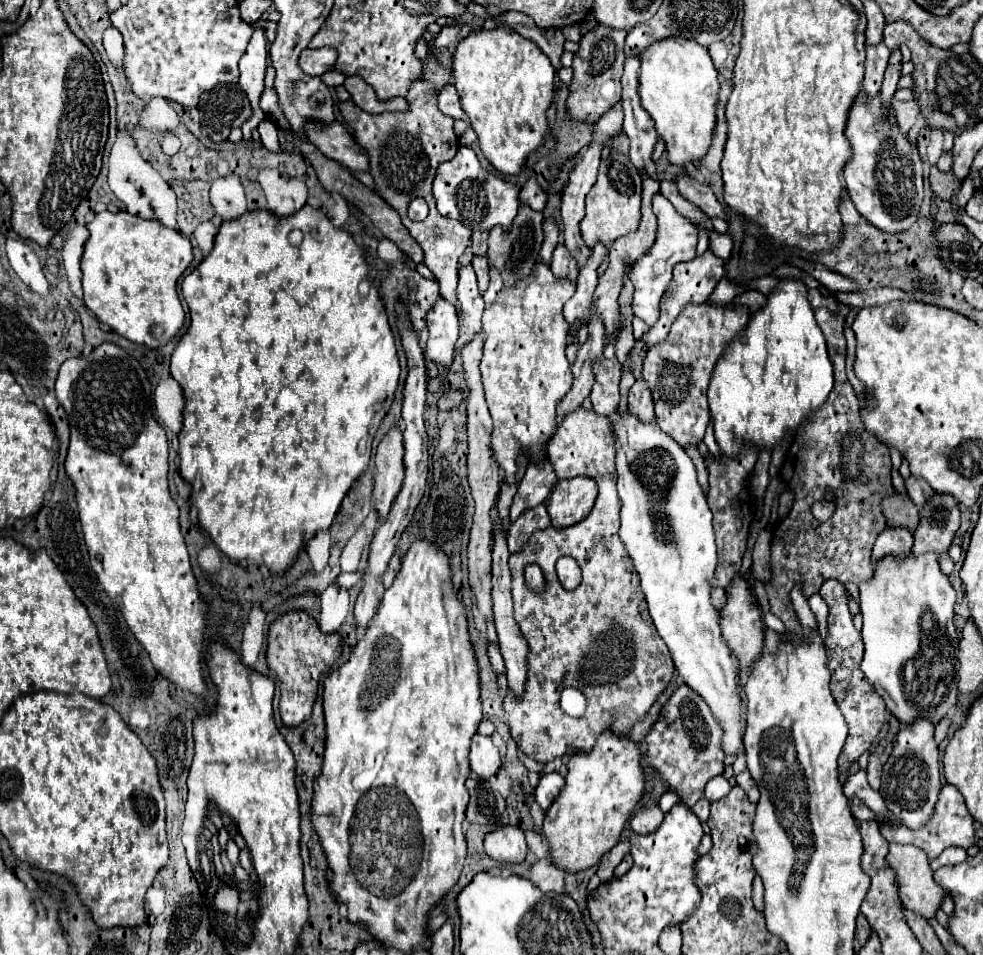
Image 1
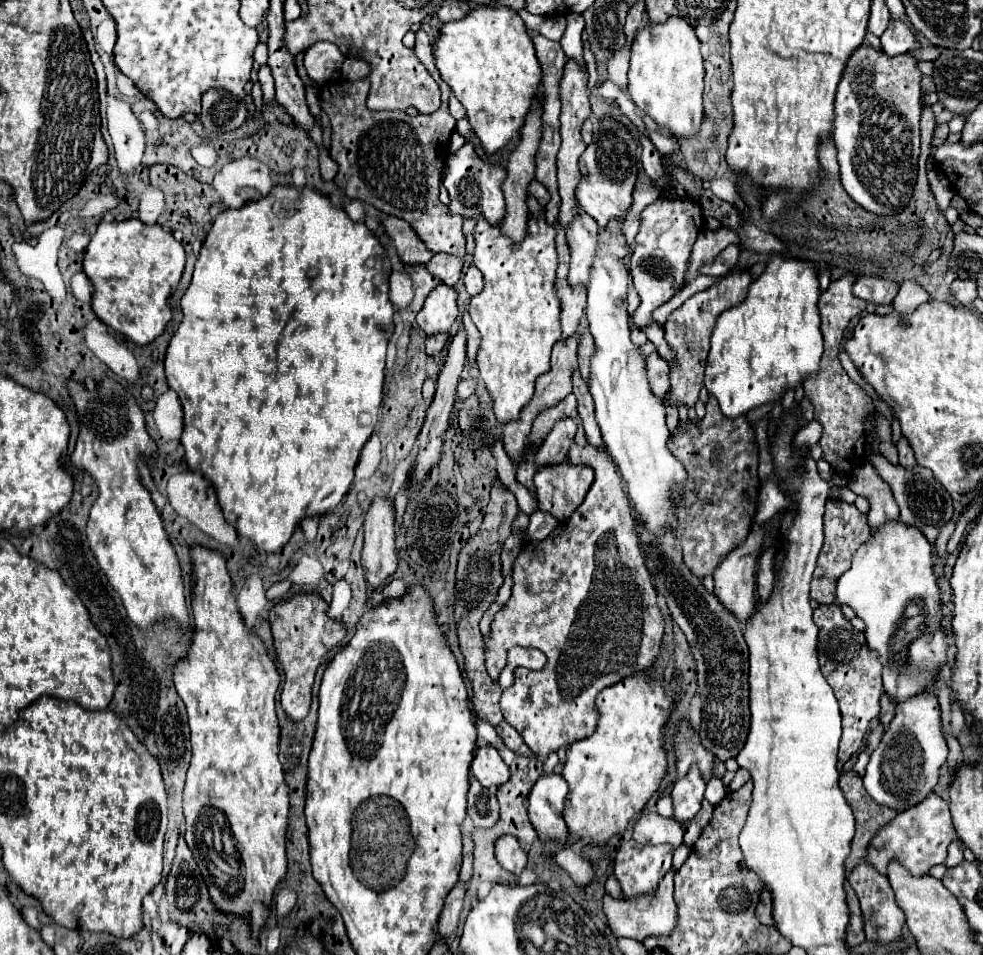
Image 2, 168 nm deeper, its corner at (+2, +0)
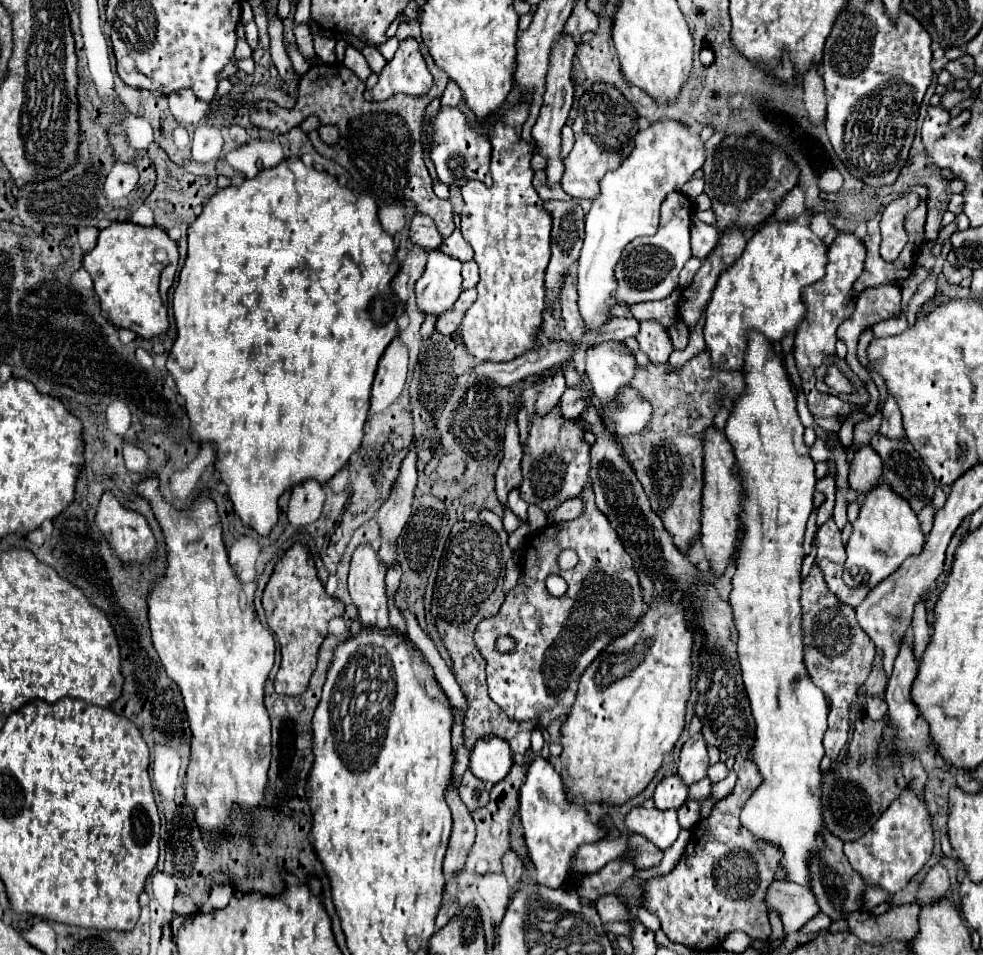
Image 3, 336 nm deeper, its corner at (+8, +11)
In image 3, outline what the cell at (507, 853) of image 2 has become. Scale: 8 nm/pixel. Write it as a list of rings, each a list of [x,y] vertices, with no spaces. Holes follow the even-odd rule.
[[[508,850],[502,858],[502,864],[504,864],[504,876],[506,876],[508,884],[512,888],[516,888],[516,884],[522,880],[522,874],[524,874],[524,868],[522,868],[522,862],[520,862],[518,854]]]

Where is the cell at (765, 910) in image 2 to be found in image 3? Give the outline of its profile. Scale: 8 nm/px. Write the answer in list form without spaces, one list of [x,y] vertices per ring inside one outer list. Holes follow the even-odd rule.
[[[776,880],[768,894],[766,894],[766,904],[772,910],[778,910],[784,922],[784,930],[796,932],[800,930],[812,916],[816,916],[820,912],[818,904],[816,904],[816,896],[814,892],[804,886],[798,884],[790,884],[790,882],[780,882]]]

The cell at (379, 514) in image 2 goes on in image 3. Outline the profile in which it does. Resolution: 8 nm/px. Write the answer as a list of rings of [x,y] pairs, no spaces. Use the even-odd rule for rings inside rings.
[[[368,544],[360,546],[350,562],[348,590],[364,628],[390,630],[384,576],[386,570],[378,562],[378,550]]]

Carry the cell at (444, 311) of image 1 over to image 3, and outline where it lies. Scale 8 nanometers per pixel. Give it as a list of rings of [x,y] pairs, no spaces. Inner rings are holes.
[[[428,252],[428,264],[416,282],[416,302],[424,314],[442,314],[452,308],[462,292],[462,262],[440,252]]]

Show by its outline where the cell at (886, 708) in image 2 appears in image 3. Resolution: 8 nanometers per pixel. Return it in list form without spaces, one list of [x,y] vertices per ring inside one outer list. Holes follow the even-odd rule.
[[[876,650],[876,658],[872,664],[872,670],[864,682],[866,694],[868,696],[878,696],[884,698],[884,690],[886,690],[886,674],[882,670],[882,650]]]

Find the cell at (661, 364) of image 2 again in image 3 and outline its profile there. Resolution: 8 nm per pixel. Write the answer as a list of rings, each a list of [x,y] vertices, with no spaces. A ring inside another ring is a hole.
[[[642,320],[636,340],[640,344],[640,350],[650,358],[650,362],[656,364],[668,362],[674,350],[666,328],[658,320]]]

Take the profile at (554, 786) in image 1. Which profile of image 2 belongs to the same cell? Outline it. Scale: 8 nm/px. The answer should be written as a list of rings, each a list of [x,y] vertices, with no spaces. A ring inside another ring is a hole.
[[[542,775],[536,785],[530,791],[528,797],[528,815],[532,825],[536,827],[540,841],[544,843],[544,851],[550,855],[550,849],[546,845],[546,841],[558,841],[558,843],[566,843],[568,839],[568,831],[566,831],[566,823],[562,819],[562,809],[564,809],[564,801],[568,795],[568,785],[566,781],[556,775]]]

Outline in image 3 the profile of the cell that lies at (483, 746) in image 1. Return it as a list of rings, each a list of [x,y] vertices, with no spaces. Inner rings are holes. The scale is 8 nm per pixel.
[[[482,738],[470,750],[470,770],[488,784],[498,784],[512,768],[512,752],[504,738]]]

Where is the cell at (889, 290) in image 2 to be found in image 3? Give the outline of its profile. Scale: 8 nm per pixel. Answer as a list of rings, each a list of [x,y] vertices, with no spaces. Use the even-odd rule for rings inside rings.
[[[880,286],[880,288],[872,288],[860,294],[854,312],[838,328],[838,338],[844,340],[848,346],[846,362],[862,378],[863,382],[872,381],[872,379],[870,372],[862,368],[860,362],[856,362],[856,342],[858,342],[860,332],[866,326],[874,326],[888,318],[898,318],[900,314],[902,314],[900,290],[896,286]]]

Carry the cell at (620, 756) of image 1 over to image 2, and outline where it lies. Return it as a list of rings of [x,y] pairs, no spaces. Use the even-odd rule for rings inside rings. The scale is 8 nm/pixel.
[[[650,673],[626,677],[626,681],[620,681],[618,685],[612,685],[610,689],[604,689],[598,695],[598,701],[596,701],[600,709],[598,727],[594,735],[582,741],[576,741],[574,745],[568,747],[568,757],[562,771],[562,777],[570,787],[566,807],[562,811],[570,837],[574,839],[590,837],[594,845],[602,845],[610,841],[614,835],[624,833],[630,819],[634,819],[648,803],[648,799],[658,789],[666,773],[666,753],[662,749],[662,727],[668,721],[676,695],[678,695],[678,685],[674,679],[672,681],[652,679]]]

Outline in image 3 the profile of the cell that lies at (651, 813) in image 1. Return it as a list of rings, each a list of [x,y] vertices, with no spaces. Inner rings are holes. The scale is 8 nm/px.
[[[638,806],[626,816],[626,826],[628,832],[648,838],[648,842],[652,842],[662,852],[670,848],[680,834],[680,826],[674,810]]]

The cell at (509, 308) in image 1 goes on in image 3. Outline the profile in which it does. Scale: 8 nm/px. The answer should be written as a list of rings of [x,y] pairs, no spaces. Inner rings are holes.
[[[520,98],[504,116],[500,122],[496,122],[490,132],[490,144],[492,144],[492,186],[484,186],[482,182],[468,180],[462,186],[462,236],[470,242],[474,248],[474,262],[480,266],[480,282],[478,282],[478,298],[468,308],[464,320],[462,320],[462,340],[468,352],[476,360],[488,360],[488,362],[508,362],[516,356],[534,350],[534,334],[538,326],[542,324],[542,310],[544,310],[544,270],[550,262],[550,230],[552,230],[552,216],[544,208],[544,200],[536,194],[532,186],[532,156],[538,152],[536,142],[524,142],[522,140],[522,126],[528,120],[530,112],[530,98]]]

